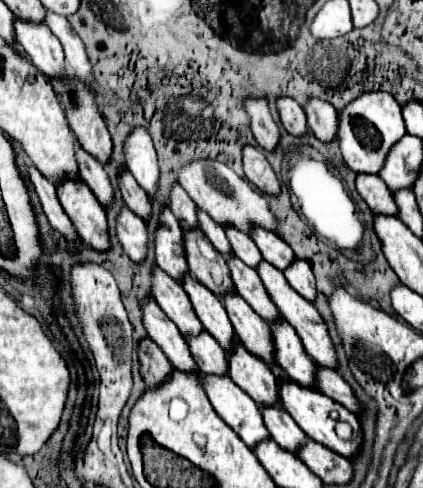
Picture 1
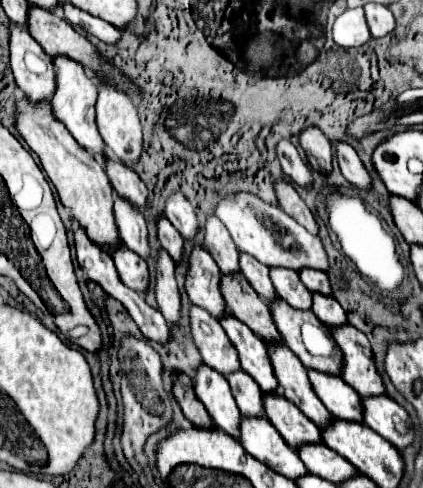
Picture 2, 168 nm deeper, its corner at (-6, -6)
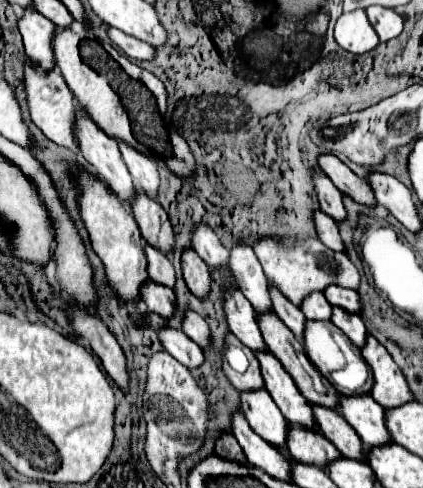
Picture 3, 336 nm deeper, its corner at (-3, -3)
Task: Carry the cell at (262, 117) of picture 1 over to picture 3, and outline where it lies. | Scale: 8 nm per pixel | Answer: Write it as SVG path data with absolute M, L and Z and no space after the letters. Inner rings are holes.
M325 174L313 176L313 184L315 184L315 190L319 194L321 210L337 222L347 220L347 210L343 206L343 192Z

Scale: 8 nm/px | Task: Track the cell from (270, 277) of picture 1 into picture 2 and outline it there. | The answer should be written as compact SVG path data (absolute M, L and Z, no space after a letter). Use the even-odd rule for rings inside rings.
M352 325L328 327L328 331L342 353L344 367L340 369L340 377L352 385L358 395L382 395L384 385L376 373L372 349L366 335Z

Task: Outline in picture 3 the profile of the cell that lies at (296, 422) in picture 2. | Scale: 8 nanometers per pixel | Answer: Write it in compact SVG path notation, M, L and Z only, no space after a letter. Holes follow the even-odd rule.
M295 426L289 430L287 450L293 456L293 460L317 468L325 468L329 460L341 458L341 452L337 452L337 448L323 434L305 428L295 428Z

